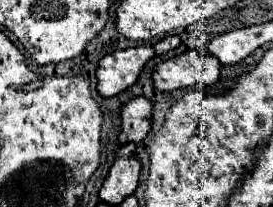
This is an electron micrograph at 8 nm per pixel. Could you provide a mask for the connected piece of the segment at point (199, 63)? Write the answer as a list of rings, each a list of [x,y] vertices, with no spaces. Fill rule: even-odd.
[[[187,49],[185,53],[161,61],[153,71],[153,85],[159,91],[175,91],[193,85],[215,85],[221,77],[223,65],[201,49]]]

